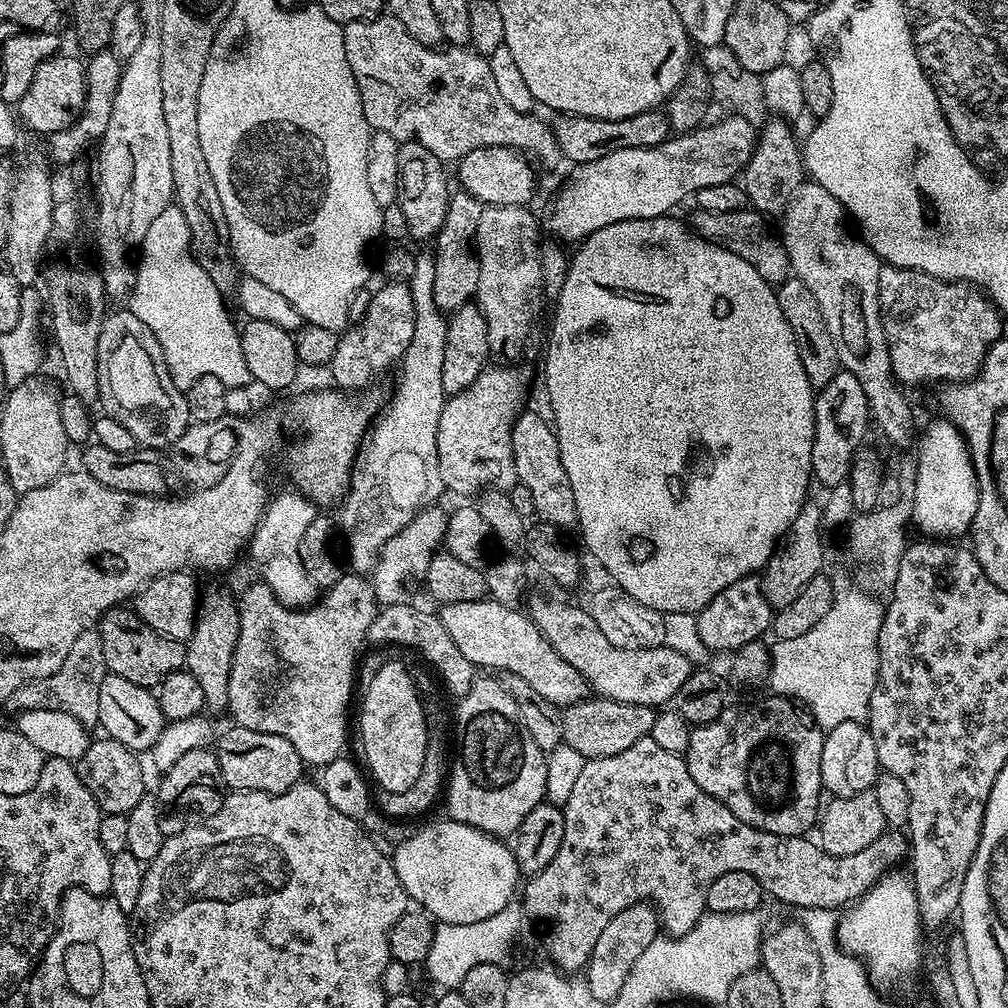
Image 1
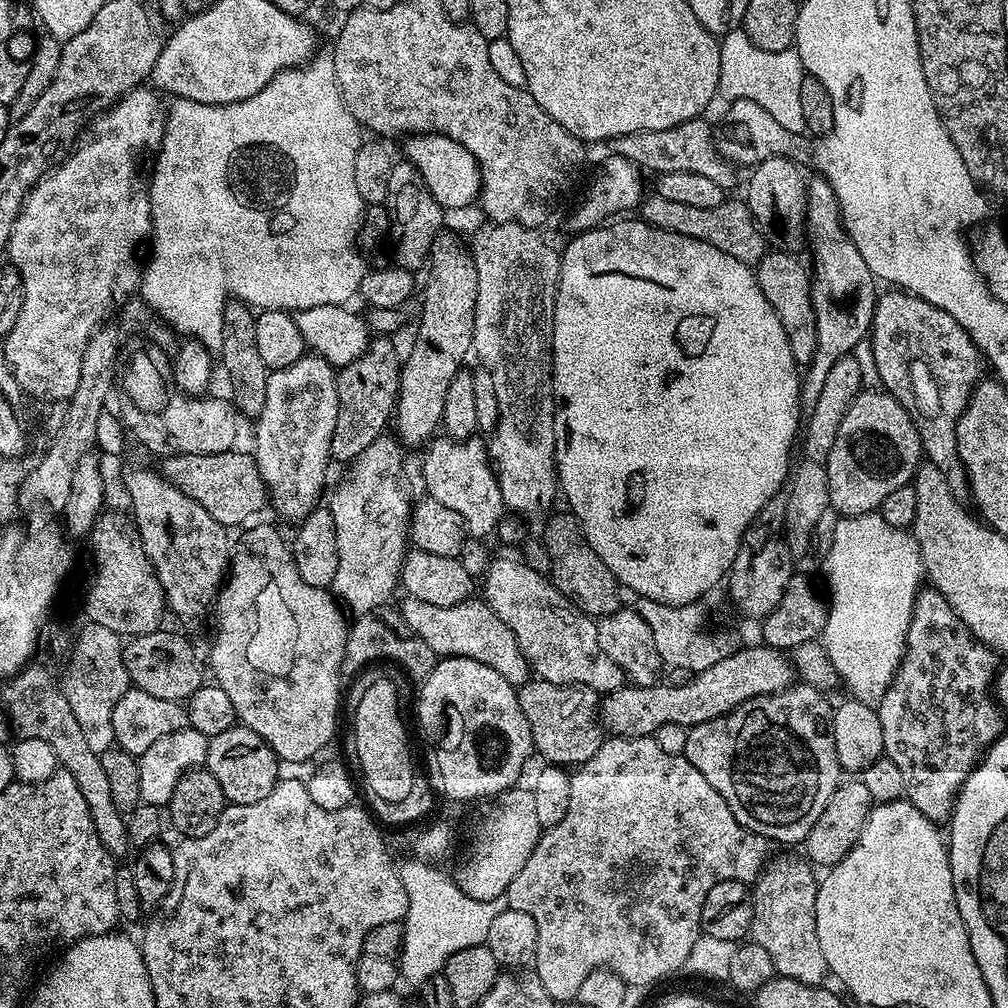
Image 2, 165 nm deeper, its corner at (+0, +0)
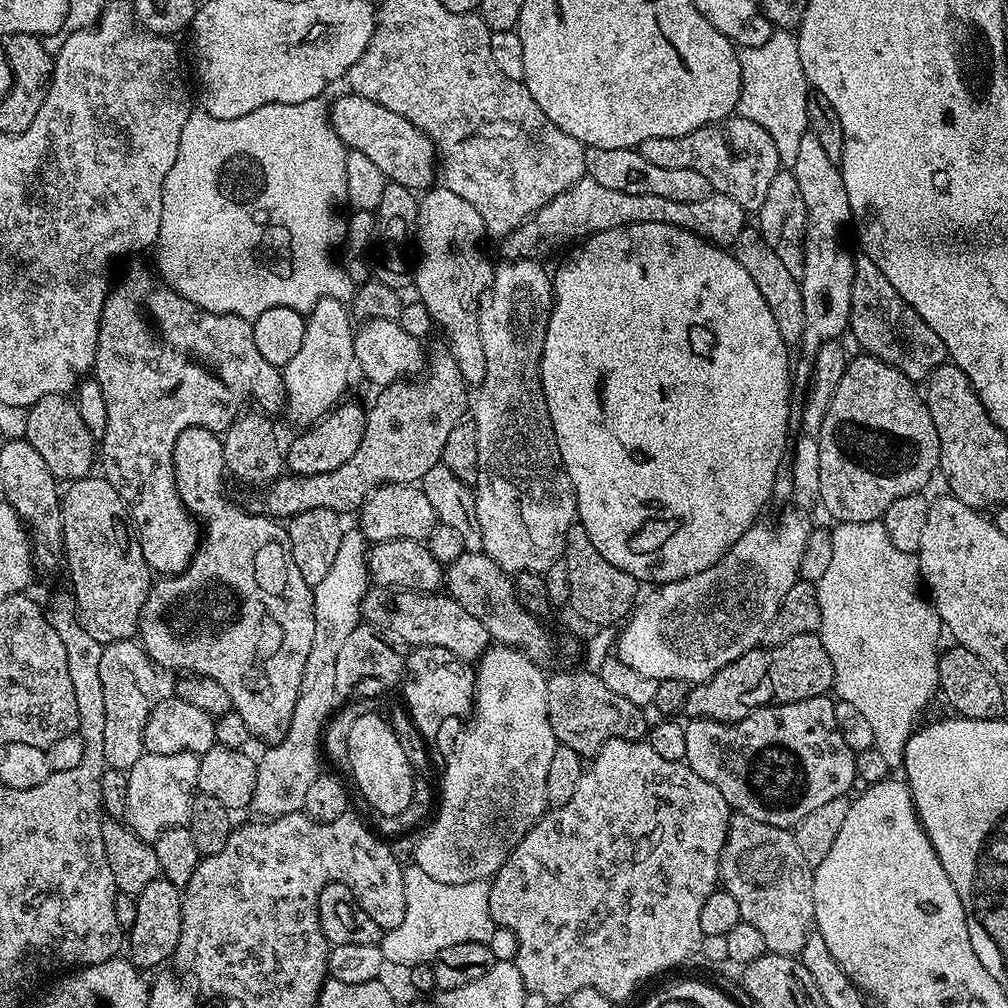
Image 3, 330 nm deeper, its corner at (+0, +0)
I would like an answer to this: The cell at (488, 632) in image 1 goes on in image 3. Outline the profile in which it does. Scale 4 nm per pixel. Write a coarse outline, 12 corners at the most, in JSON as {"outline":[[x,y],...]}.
{"outline":[[369,587],[363,619],[461,662],[486,626],[447,594]]}

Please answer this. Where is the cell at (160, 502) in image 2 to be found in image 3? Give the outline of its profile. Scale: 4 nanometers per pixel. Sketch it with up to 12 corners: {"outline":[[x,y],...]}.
{"outline":[[148,268],[111,289],[98,464],[145,562],[202,539],[172,451],[286,401],[249,321]]}

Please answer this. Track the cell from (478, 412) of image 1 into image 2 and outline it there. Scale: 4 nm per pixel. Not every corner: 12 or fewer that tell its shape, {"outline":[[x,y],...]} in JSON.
{"outline":[[436,438],[423,491],[491,537],[506,509],[485,441]]}

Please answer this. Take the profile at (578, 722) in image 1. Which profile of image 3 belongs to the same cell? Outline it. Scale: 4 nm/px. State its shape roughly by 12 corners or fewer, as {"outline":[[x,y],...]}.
{"outline":[[819,635],[751,648],[689,687],[688,718],[755,708],[833,691]]}

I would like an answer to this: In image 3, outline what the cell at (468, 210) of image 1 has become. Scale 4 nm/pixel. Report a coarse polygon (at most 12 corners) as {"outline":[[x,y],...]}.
{"outline":[[440,346],[423,378],[385,384],[338,470],[281,475],[259,511],[355,513],[416,484],[470,412]]}

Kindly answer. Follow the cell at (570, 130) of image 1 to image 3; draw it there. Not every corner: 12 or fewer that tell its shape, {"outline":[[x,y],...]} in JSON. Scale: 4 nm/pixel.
{"outline":[[733,114],[646,138],[646,162],[695,170],[713,193],[759,213],[781,172],[756,122]]}

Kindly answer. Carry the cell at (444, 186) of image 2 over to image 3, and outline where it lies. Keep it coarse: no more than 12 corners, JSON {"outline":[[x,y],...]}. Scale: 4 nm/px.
{"outline":[[355,94],[330,104],[344,147],[389,182],[433,187],[436,145],[402,114]]}

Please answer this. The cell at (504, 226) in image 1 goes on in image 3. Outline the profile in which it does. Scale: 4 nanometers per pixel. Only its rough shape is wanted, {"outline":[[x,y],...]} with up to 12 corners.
{"outline":[[495,265],[476,521],[503,572],[564,554],[576,491],[540,381],[553,277]]}

